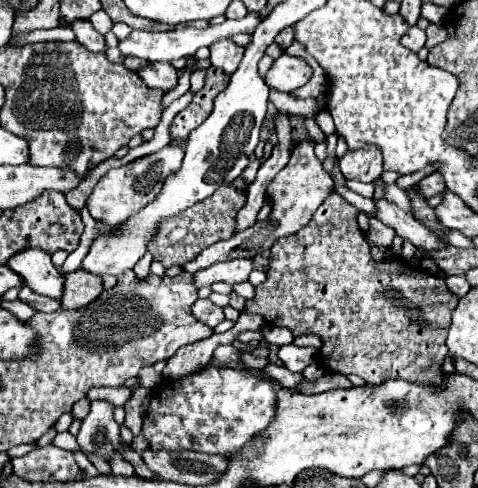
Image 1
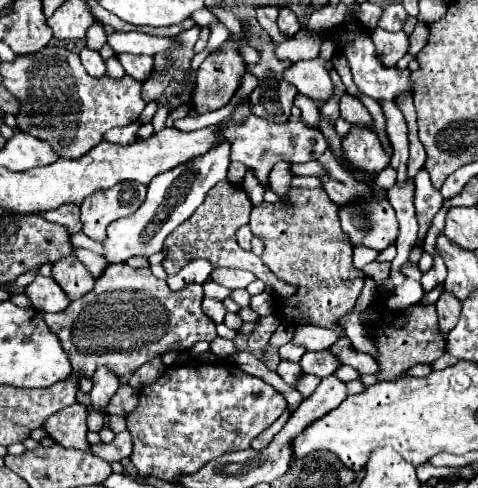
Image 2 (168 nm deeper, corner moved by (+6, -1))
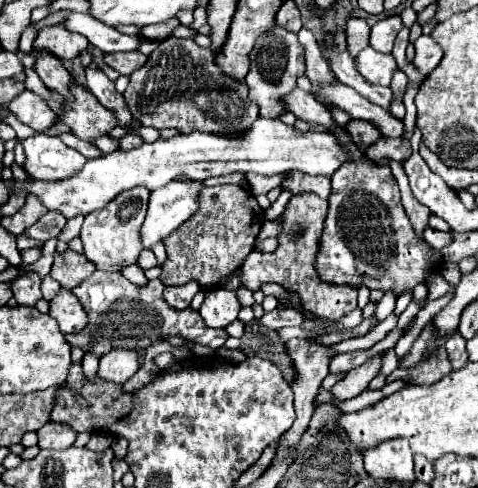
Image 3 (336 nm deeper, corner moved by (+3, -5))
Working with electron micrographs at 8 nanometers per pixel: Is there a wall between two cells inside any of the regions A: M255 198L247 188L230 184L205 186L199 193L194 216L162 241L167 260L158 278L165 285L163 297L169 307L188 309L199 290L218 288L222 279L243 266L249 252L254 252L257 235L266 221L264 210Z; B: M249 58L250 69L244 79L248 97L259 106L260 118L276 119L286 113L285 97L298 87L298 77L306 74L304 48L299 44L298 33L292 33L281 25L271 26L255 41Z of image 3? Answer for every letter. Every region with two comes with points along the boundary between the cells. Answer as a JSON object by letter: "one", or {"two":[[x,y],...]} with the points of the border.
{"A":{"two":[[165,286],[177,286],[194,281],[201,288]]},"B":"one"}

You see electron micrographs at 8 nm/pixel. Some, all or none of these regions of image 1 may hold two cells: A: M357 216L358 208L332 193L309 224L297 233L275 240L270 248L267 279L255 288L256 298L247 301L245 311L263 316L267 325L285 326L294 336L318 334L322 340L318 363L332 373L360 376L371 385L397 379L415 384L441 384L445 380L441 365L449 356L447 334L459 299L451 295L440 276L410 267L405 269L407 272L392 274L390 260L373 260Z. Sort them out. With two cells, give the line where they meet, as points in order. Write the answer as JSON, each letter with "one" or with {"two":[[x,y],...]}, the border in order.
{"A":"one"}

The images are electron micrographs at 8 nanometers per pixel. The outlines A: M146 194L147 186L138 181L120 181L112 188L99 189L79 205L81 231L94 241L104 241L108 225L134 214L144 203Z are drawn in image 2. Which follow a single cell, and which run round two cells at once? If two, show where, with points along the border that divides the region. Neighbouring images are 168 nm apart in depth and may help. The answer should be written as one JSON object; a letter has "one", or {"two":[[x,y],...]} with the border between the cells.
{"A":"one"}

